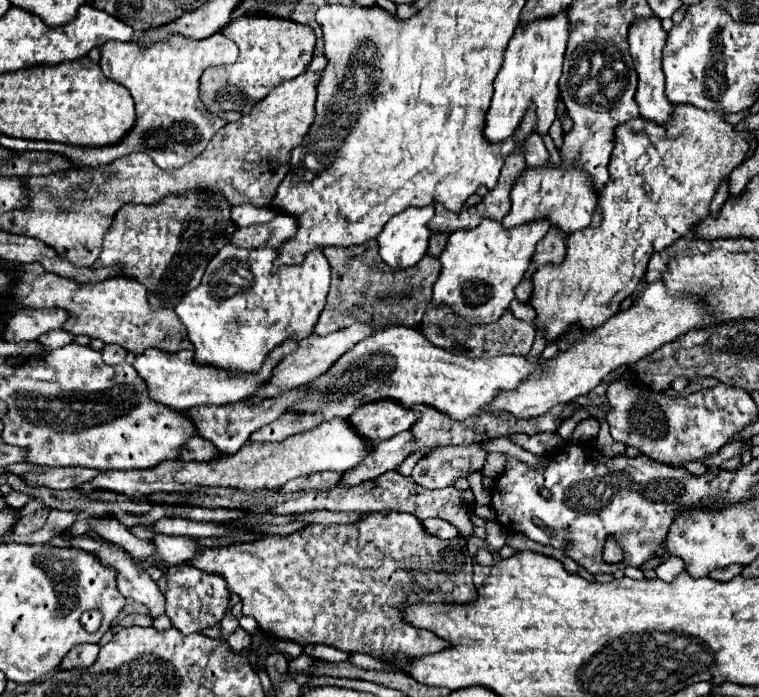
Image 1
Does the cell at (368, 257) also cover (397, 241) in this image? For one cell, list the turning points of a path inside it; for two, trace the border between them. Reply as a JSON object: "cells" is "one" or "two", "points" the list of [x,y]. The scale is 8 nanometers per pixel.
{"cells":"two","points":[[377,238],[380,257],[393,268],[407,269],[412,267],[427,252]]}

